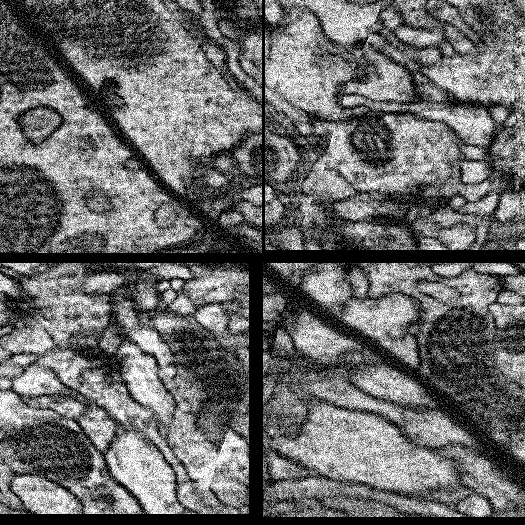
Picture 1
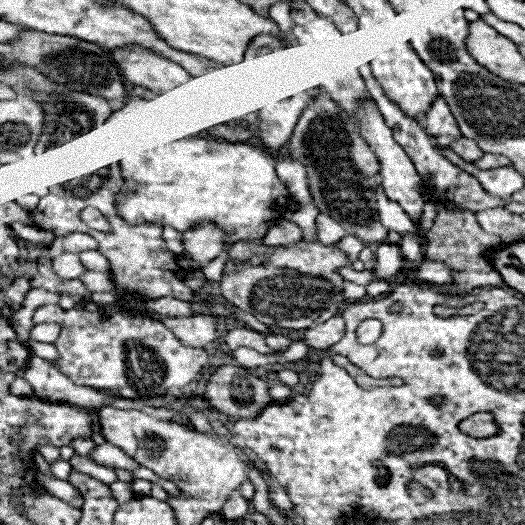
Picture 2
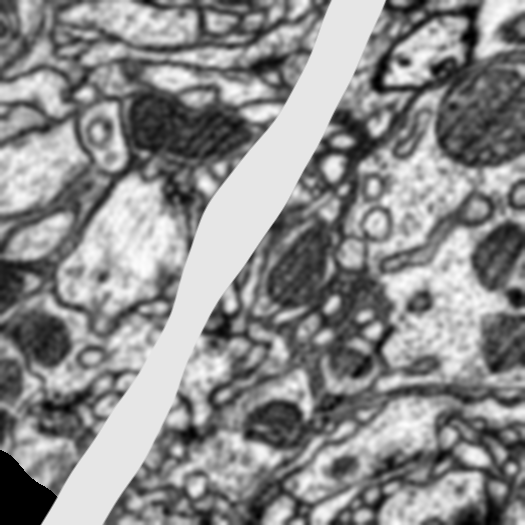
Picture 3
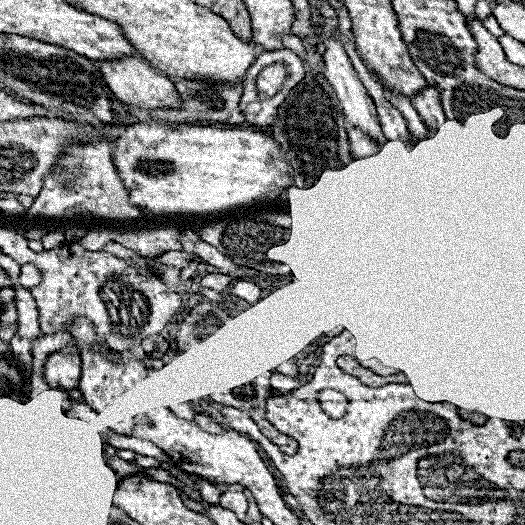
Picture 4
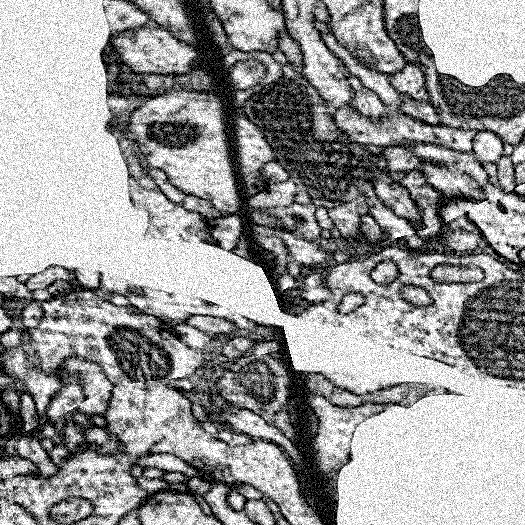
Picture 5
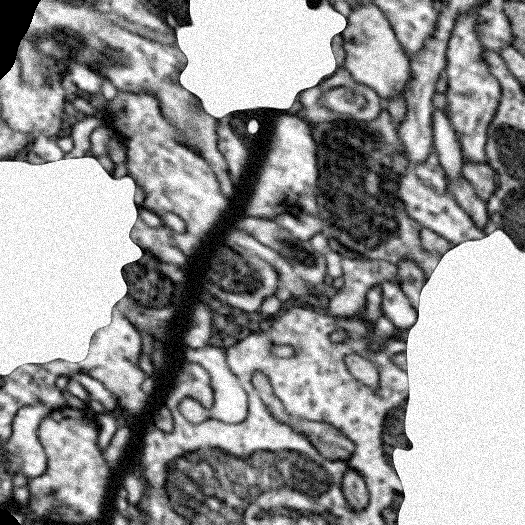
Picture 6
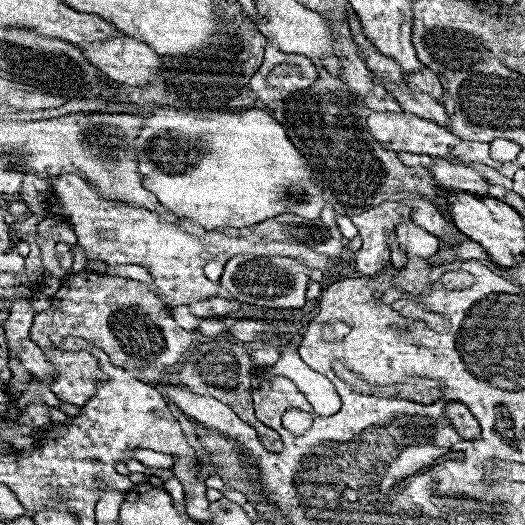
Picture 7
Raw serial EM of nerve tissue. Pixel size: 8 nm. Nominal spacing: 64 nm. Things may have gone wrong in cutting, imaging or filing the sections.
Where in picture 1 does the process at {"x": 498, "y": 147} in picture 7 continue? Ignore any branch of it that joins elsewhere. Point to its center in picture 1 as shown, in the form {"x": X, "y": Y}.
{"x": 34, "y": 380}

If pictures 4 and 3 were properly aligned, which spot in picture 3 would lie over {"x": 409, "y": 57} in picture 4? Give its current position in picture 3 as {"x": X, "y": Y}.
{"x": 167, "y": 8}

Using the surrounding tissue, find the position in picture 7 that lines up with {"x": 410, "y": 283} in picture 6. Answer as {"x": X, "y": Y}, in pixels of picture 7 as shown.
{"x": 416, "y": 210}

